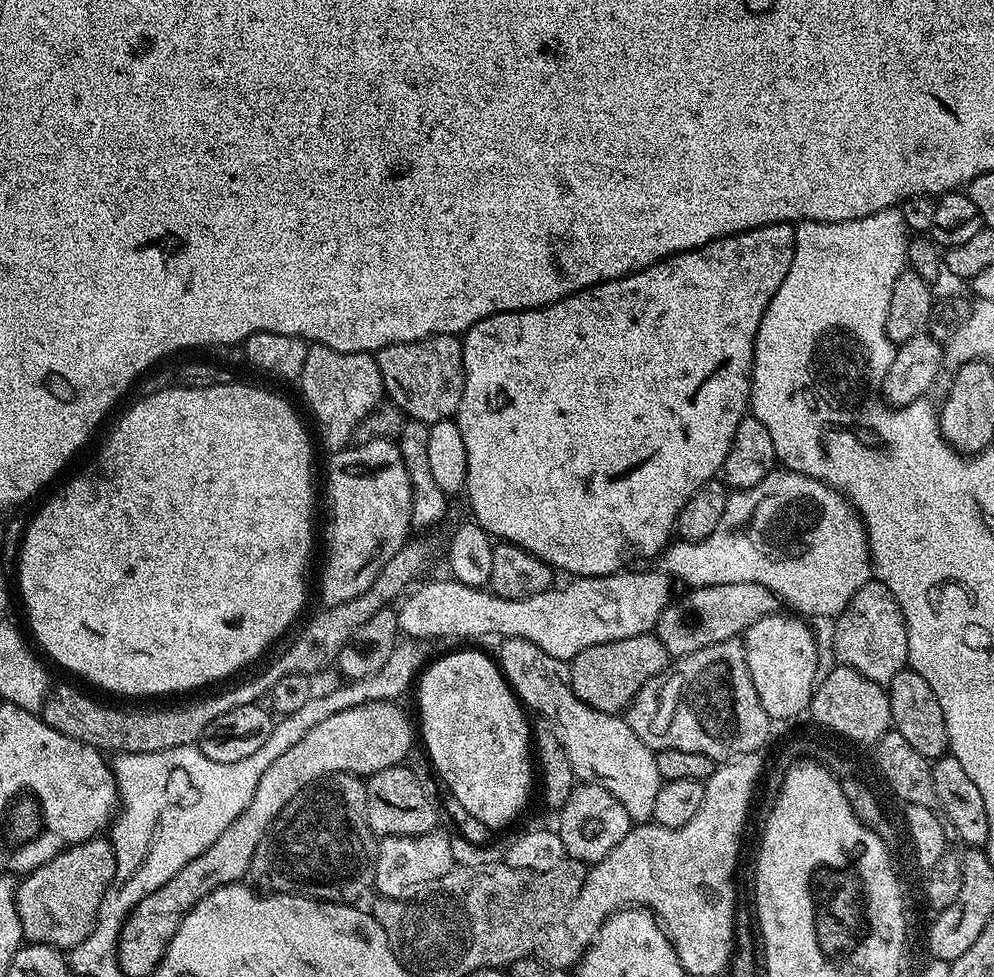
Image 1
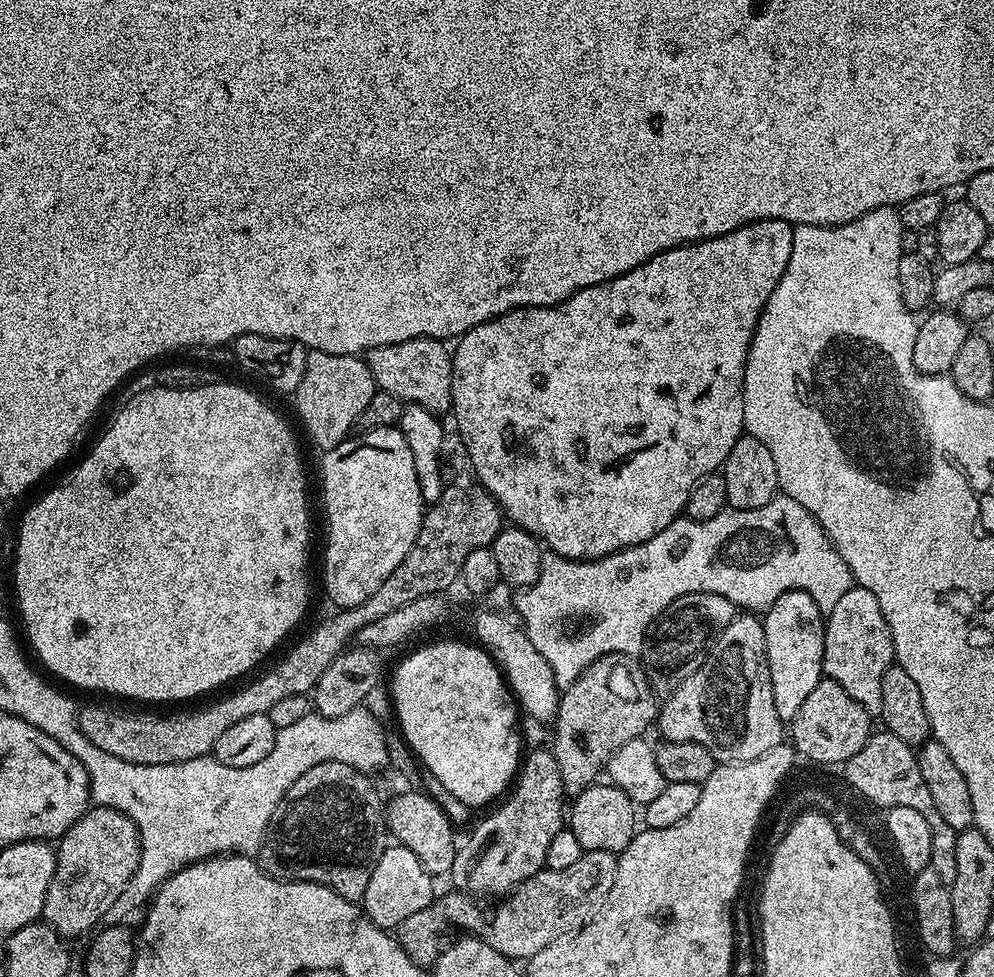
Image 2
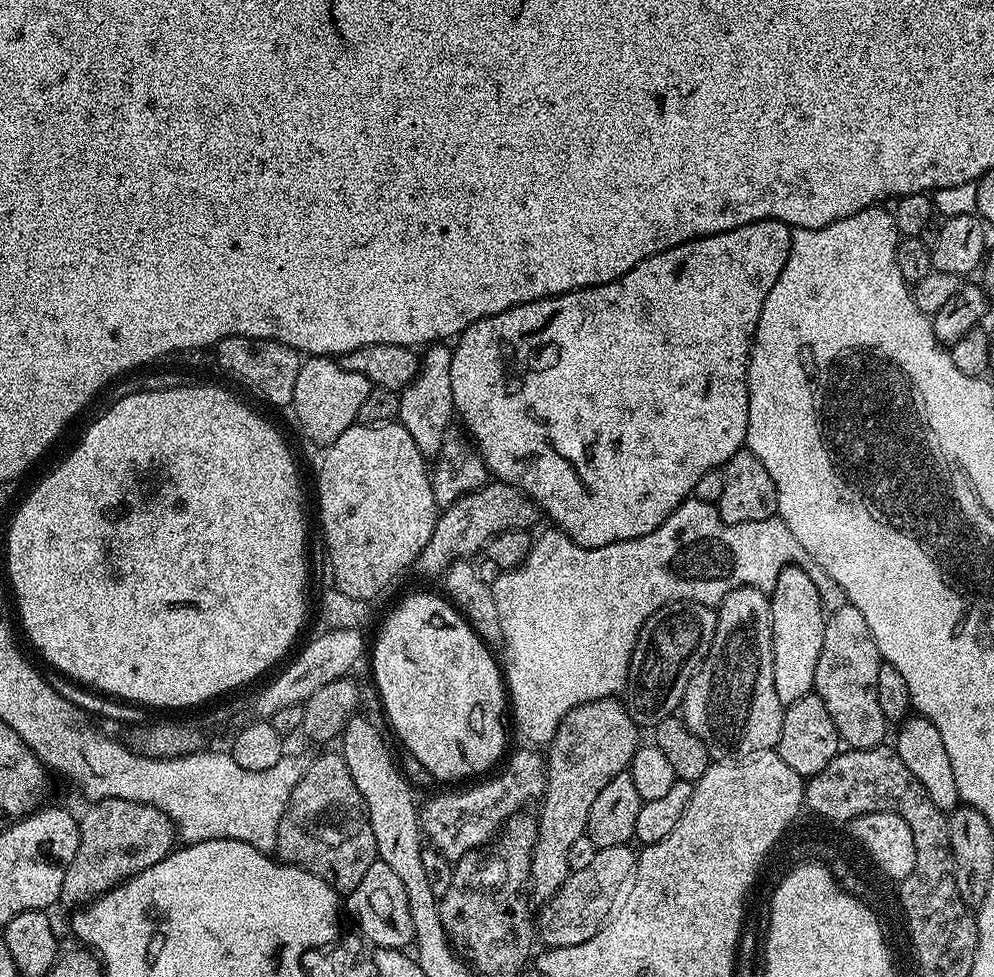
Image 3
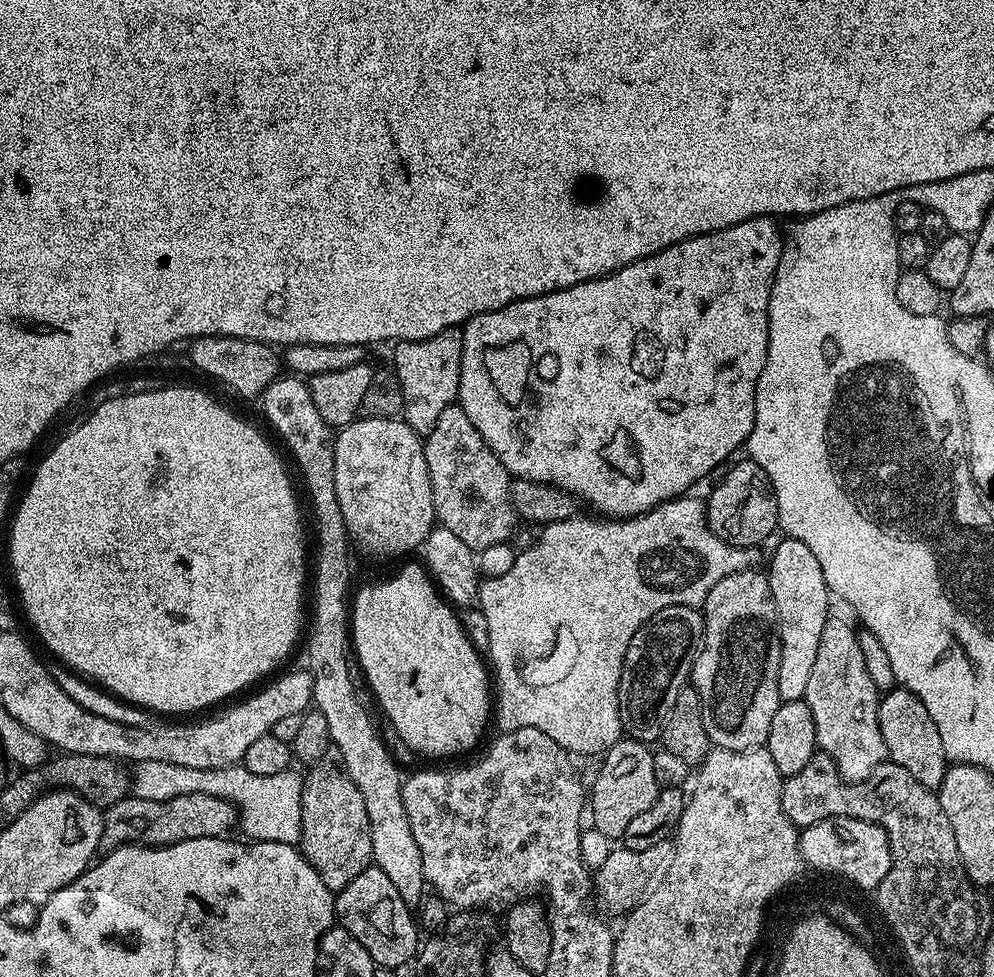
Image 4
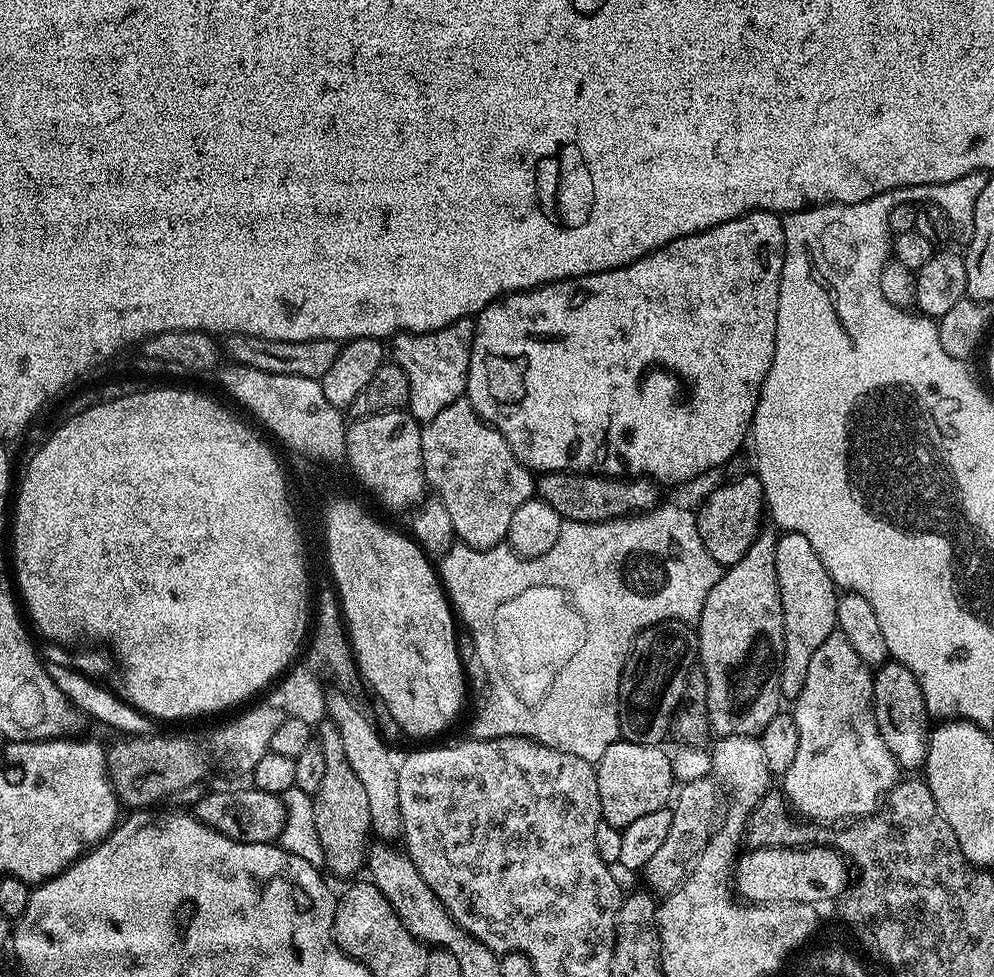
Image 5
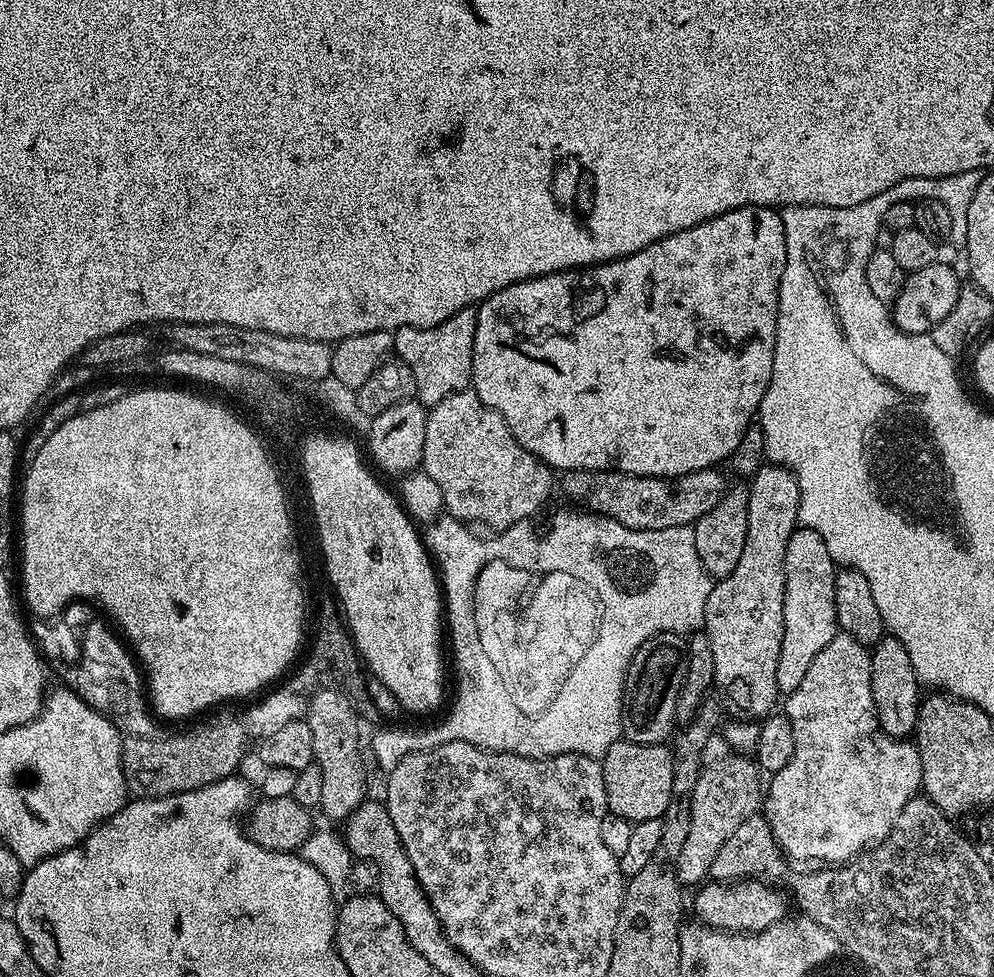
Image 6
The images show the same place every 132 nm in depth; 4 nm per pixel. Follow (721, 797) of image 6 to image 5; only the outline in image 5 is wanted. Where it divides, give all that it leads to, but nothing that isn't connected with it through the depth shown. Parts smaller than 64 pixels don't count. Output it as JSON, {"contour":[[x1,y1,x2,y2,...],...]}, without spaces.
{"contour":[[711,779,695,780,689,784,680,784,678,788,678,800,680,796,680,805,672,808,672,825,670,826,670,834,666,834,666,842,662,842,661,848,654,854,654,858,650,858,650,862,646,862,646,866,642,869,642,876,649,884,647,887,656,894,667,894,679,888,681,880,686,875,686,869,695,861,700,852,708,844,708,838,714,831,714,823,712,819,716,816,716,788,717,785]]}

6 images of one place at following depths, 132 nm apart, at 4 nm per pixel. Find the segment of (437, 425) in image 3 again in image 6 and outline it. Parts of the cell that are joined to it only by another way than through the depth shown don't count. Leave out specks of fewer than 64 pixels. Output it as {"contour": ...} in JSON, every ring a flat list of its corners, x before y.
{"contour":[[476,308,458,310,446,322,433,328,397,328,394,332,395,355,414,374,415,399,425,406,442,402,455,392,465,391,472,382,472,351,476,333]]}

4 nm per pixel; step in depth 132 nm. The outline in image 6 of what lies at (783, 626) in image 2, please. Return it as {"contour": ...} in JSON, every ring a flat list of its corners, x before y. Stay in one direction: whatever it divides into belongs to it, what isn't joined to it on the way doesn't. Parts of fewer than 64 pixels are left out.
{"contour":[[797,527,786,546,784,563,784,637,778,654,778,693,798,690,810,662,830,642,838,631,834,610,834,578,838,565,832,559,826,542,814,530]]}

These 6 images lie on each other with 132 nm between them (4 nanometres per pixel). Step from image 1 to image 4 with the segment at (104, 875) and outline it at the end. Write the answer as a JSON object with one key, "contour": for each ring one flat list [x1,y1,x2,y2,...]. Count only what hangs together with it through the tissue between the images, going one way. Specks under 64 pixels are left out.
{"contour":[[182,794,168,800,150,800,146,796,127,795,114,806,103,809,105,849,111,850,125,844,163,846,177,844,194,838,227,837,238,824,238,813,231,800,214,794]]}

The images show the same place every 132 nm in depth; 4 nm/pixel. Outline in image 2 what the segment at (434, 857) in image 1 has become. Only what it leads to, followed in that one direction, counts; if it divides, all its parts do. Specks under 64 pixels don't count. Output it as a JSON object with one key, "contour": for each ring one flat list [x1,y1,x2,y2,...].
{"contour":[[397,842,392,846,385,847,376,857,376,865,370,874,370,882,366,882,366,894,362,901,364,915,385,930,399,929,400,924,410,918,410,914,416,914,418,910,434,903,434,876,423,868,413,851]]}

